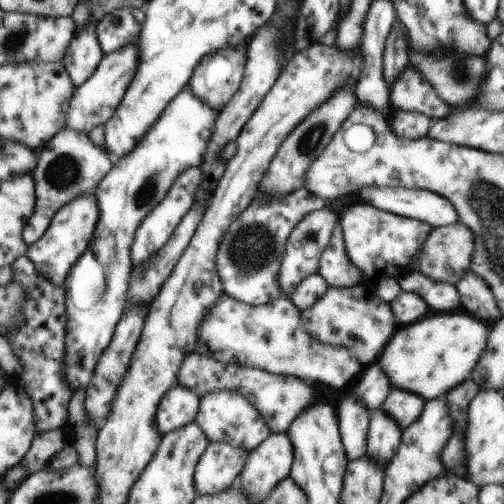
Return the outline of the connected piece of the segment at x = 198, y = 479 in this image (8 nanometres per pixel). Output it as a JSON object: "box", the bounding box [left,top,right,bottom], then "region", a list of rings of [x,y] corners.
{"box":[193,442,247,495],"region":[[[209,442],[195,466],[193,479],[198,494],[215,495],[234,486],[247,454],[225,442]]]}

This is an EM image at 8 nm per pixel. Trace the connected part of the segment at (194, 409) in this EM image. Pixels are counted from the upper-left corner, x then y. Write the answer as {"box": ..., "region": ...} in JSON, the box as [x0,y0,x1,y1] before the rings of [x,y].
{"box":[155,384,199,436],"region":[[[177,384],[160,399],[155,416],[156,428],[162,436],[194,423],[199,411],[199,396]]]}

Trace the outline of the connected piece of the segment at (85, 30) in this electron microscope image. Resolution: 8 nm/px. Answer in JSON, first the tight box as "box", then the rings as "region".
{"box":[61,21,105,88],"region":[[[88,21],[76,32],[67,54],[61,60],[76,88],[83,85],[94,74],[105,55],[96,40],[97,24],[96,21]]]}

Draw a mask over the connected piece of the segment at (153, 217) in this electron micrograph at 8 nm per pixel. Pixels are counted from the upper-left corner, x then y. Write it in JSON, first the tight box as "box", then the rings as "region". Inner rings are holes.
{"box":[132,167,203,264],"region":[[[190,167],[184,169],[173,180],[172,186],[168,189],[167,195],[146,215],[140,226],[136,229],[134,244],[132,244],[132,260],[134,264],[142,264],[142,260],[146,260],[148,256],[152,256],[152,252],[158,252],[164,244],[170,240],[174,229],[182,220],[182,217],[193,206],[193,198],[195,197],[196,189],[203,181],[203,172],[200,167]]]}

